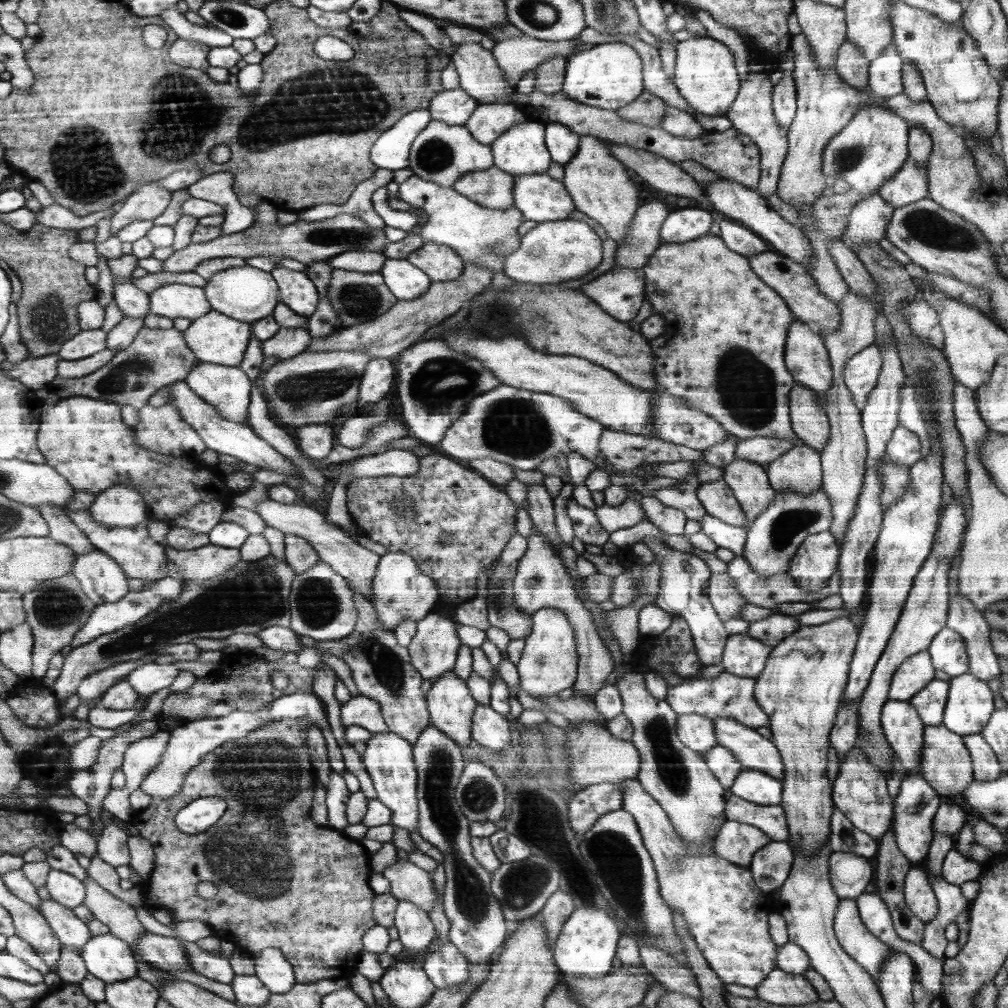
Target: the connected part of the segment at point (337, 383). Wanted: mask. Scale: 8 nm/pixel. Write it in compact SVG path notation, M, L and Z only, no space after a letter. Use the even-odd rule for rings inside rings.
M304 351L278 361L261 378L262 397L268 409L288 428L295 429L310 423L330 423L334 410L359 399L359 388L366 366L375 357L352 351Z

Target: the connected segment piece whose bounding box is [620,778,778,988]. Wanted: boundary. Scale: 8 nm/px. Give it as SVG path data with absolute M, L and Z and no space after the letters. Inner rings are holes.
M636 778L622 781L620 787L624 789L622 809L631 813L639 826L643 843L654 860L664 902L683 914L704 958L722 982L758 987L775 970L778 945L770 933L770 912L760 918L764 894L755 884L750 866L732 864L716 854L690 856L666 810Z

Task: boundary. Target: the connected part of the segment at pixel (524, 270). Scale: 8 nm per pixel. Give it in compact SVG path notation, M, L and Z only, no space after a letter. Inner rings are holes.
M568 218L538 223L524 234L520 246L508 256L503 273L518 283L558 284L583 278L602 262L600 236L583 220Z

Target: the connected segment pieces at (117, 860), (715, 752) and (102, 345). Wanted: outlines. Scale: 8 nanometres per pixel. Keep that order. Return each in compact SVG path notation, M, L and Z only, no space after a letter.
M116 819L107 825L99 840L99 855L114 866L126 866L130 864L130 840L131 834L123 830L124 821Z
M722 746L712 748L703 757L709 772L718 778L720 785L725 786L727 789L732 787L734 780L744 770L732 752Z
M83 330L72 338L59 352L66 360L82 360L90 358L108 348L108 332L104 330Z

